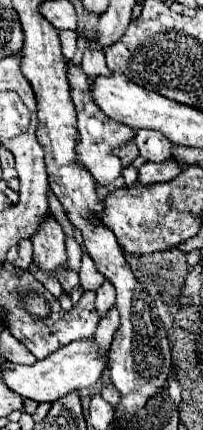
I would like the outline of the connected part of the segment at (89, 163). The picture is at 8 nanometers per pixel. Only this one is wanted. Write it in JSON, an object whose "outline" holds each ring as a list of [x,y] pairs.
{"outline":[[[64,60],[64,62],[66,62],[66,74],[70,80],[70,92],[72,92],[72,100],[74,100],[74,108],[76,108],[76,116],[78,116],[78,164],[82,164],[94,176],[96,184],[108,186],[122,172],[122,164],[116,156],[112,156],[112,150],[118,148],[120,144],[126,144],[134,136],[134,130],[120,122],[110,120],[90,98],[90,94],[88,94],[90,80],[82,72],[82,68],[70,64],[68,60]]]}

